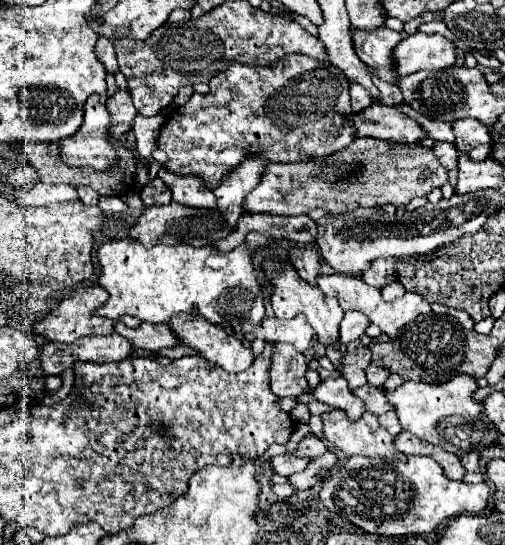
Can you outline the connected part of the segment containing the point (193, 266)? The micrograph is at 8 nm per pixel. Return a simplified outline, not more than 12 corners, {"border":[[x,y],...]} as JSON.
{"border":[[248,233],[214,245],[98,247],[100,315],[258,323],[264,291]]}

